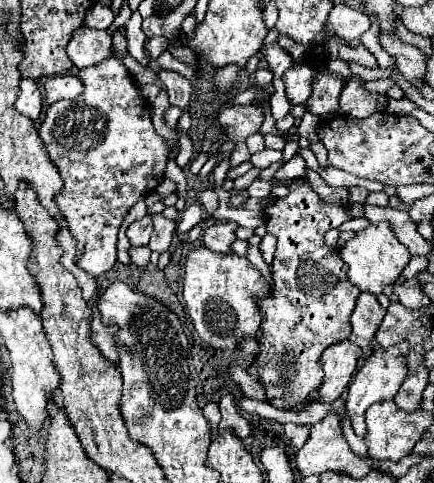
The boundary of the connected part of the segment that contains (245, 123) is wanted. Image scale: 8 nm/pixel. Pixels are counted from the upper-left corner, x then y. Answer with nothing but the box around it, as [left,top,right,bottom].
[217,106,263,169]

